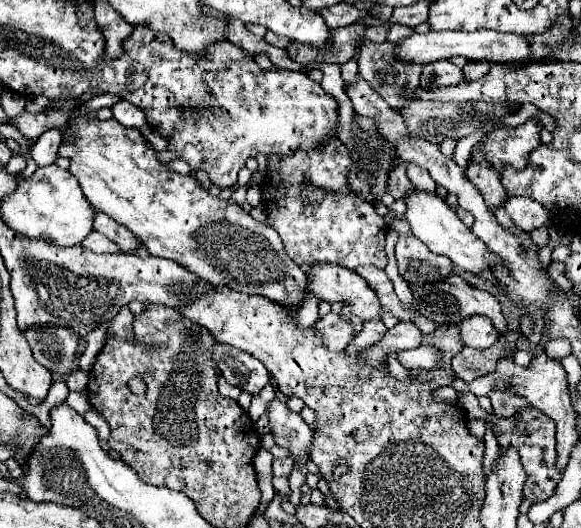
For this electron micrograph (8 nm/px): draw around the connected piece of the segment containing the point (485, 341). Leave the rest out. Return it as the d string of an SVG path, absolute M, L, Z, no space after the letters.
M467 317L465 321L459 323L459 333L461 333L461 339L465 345L473 347L473 349L487 349L491 347L499 333L497 329L491 325L491 319L489 317Z

